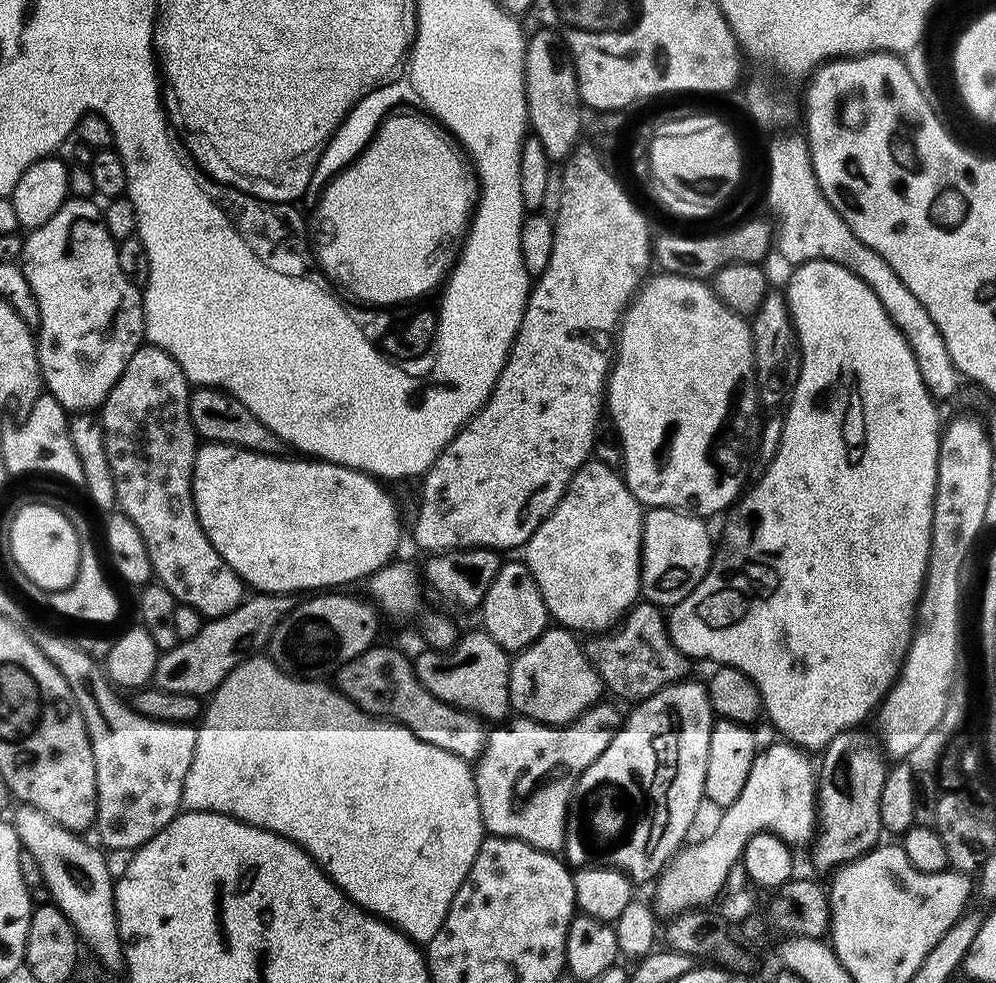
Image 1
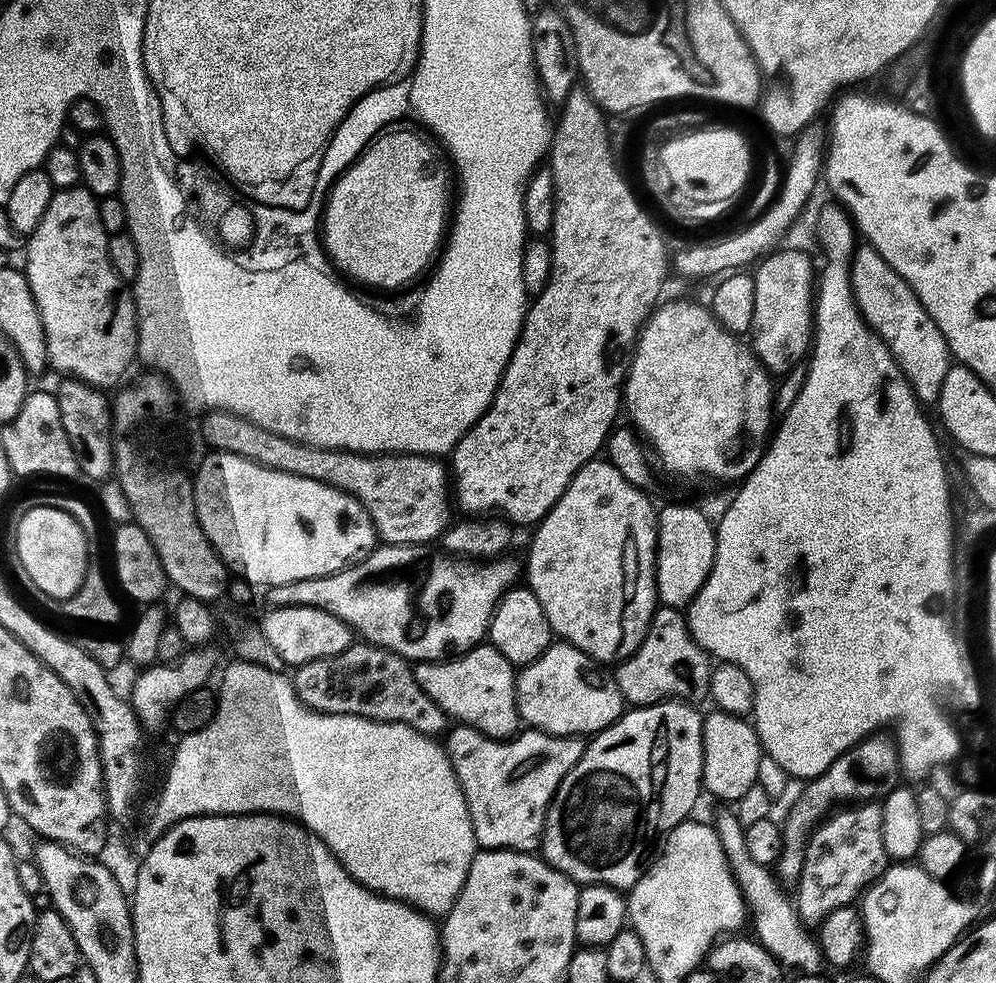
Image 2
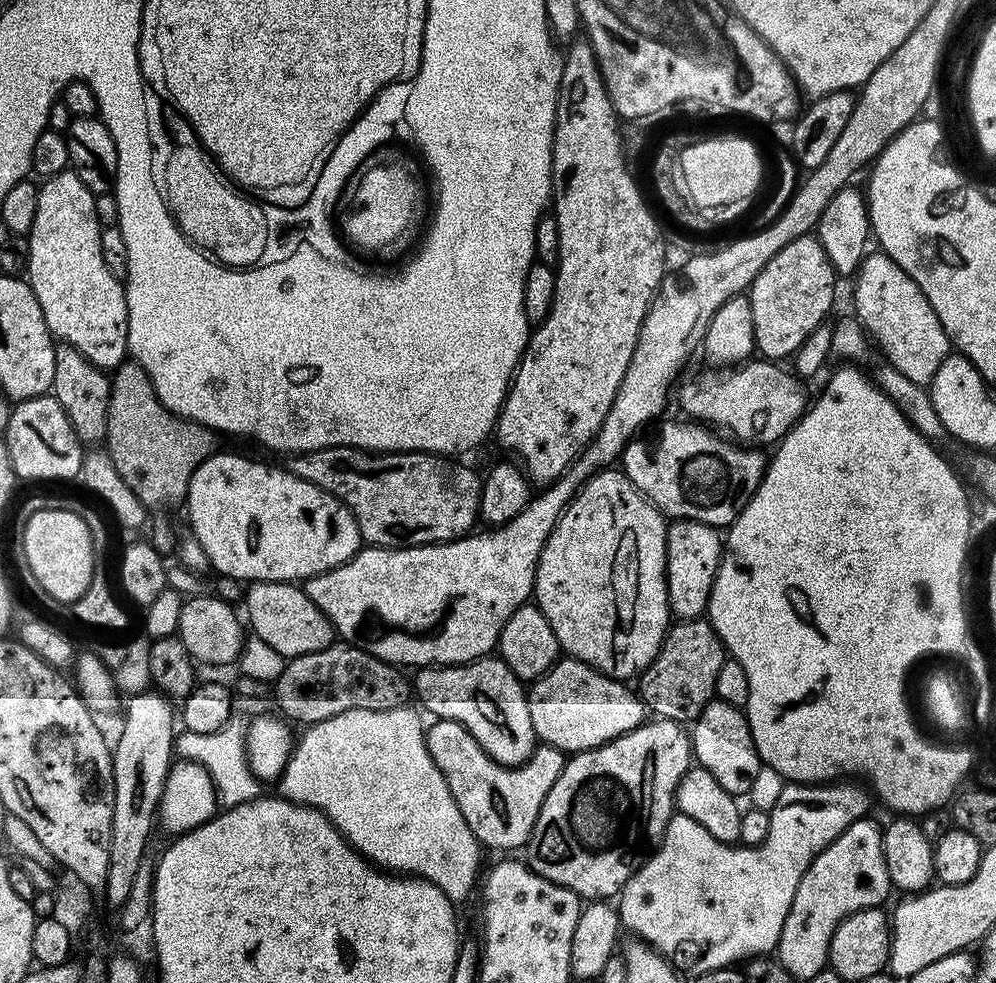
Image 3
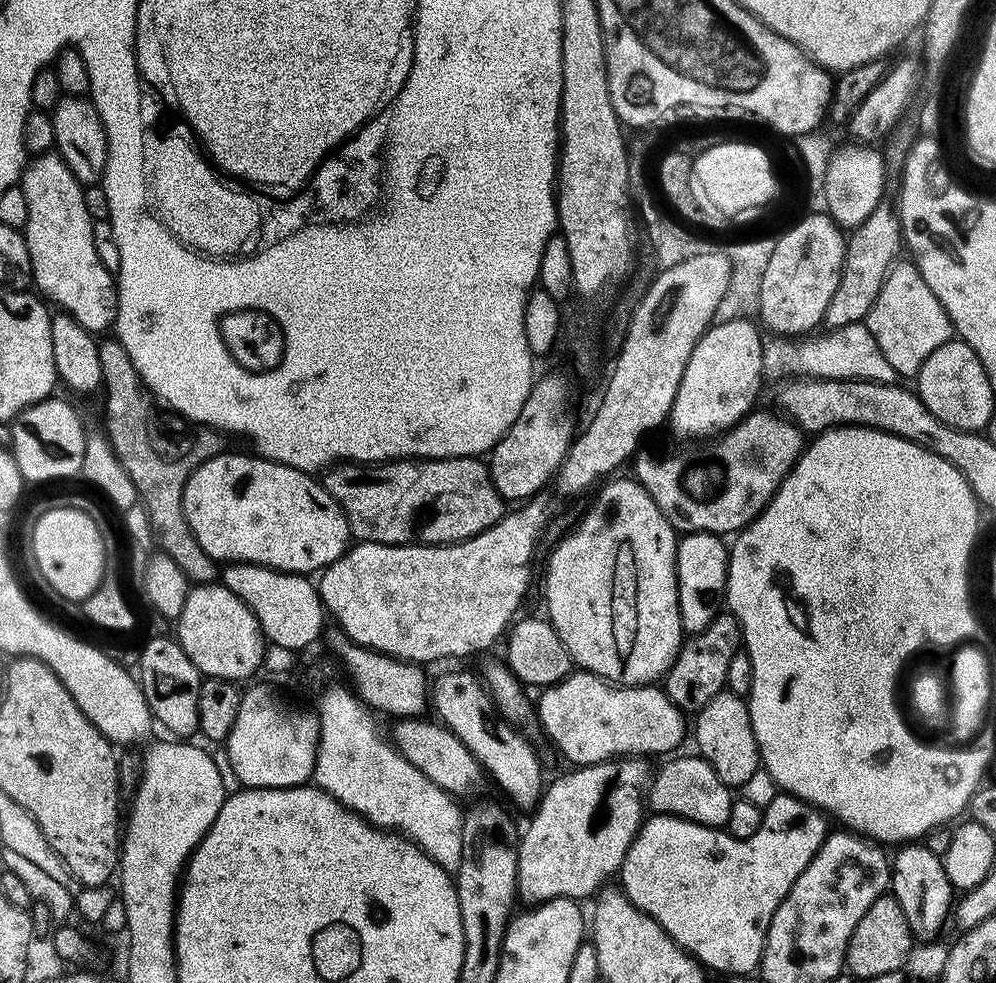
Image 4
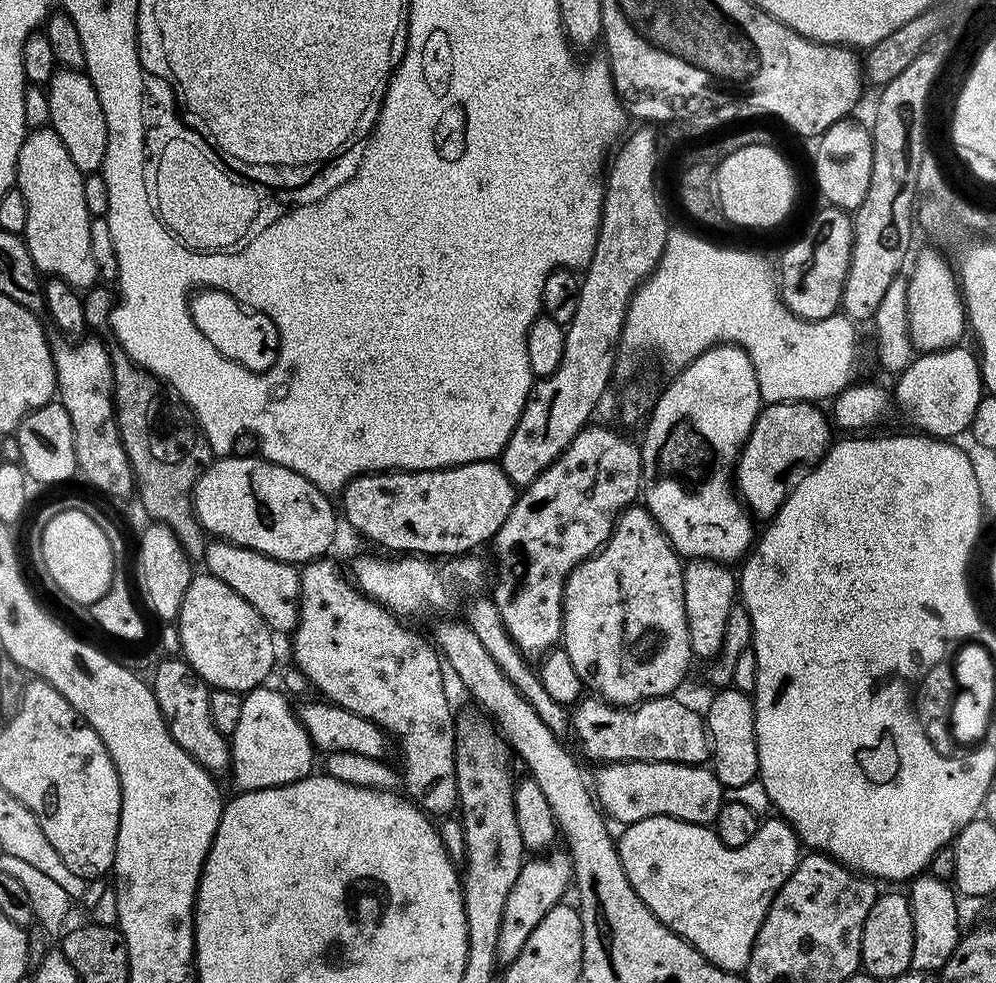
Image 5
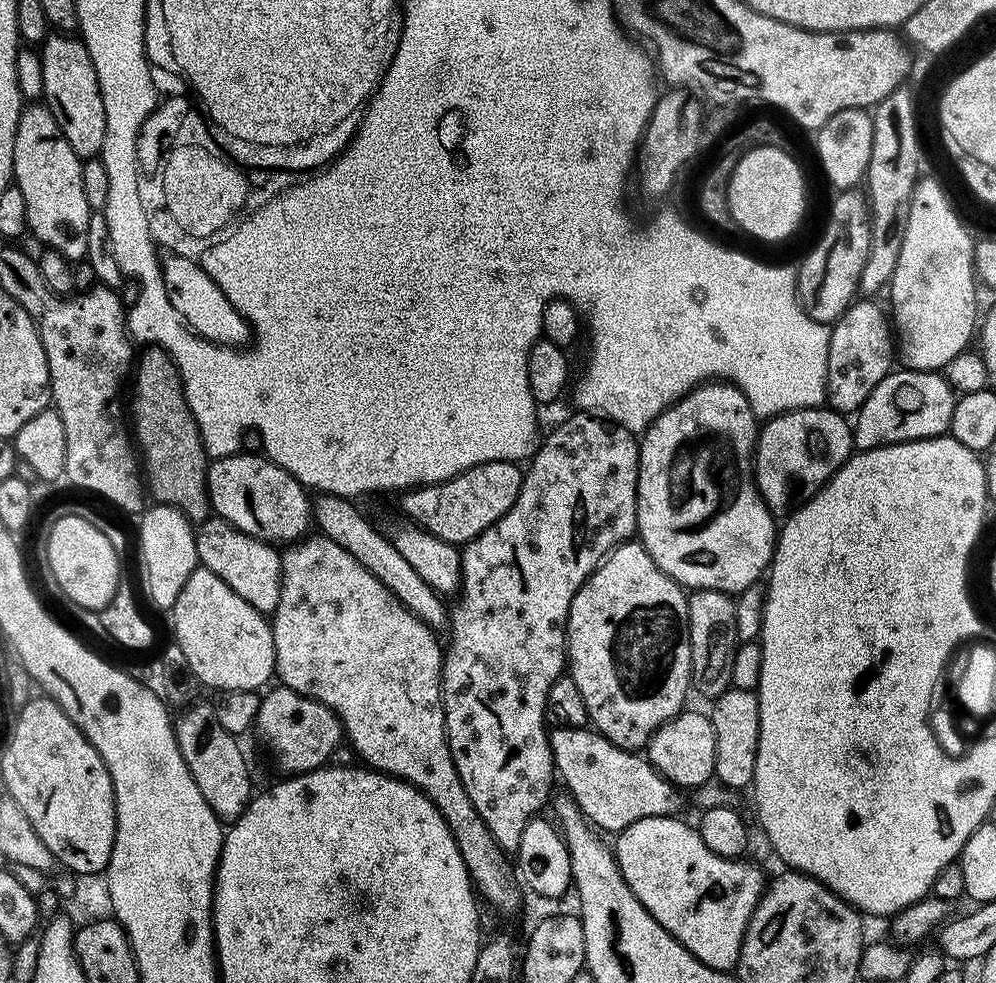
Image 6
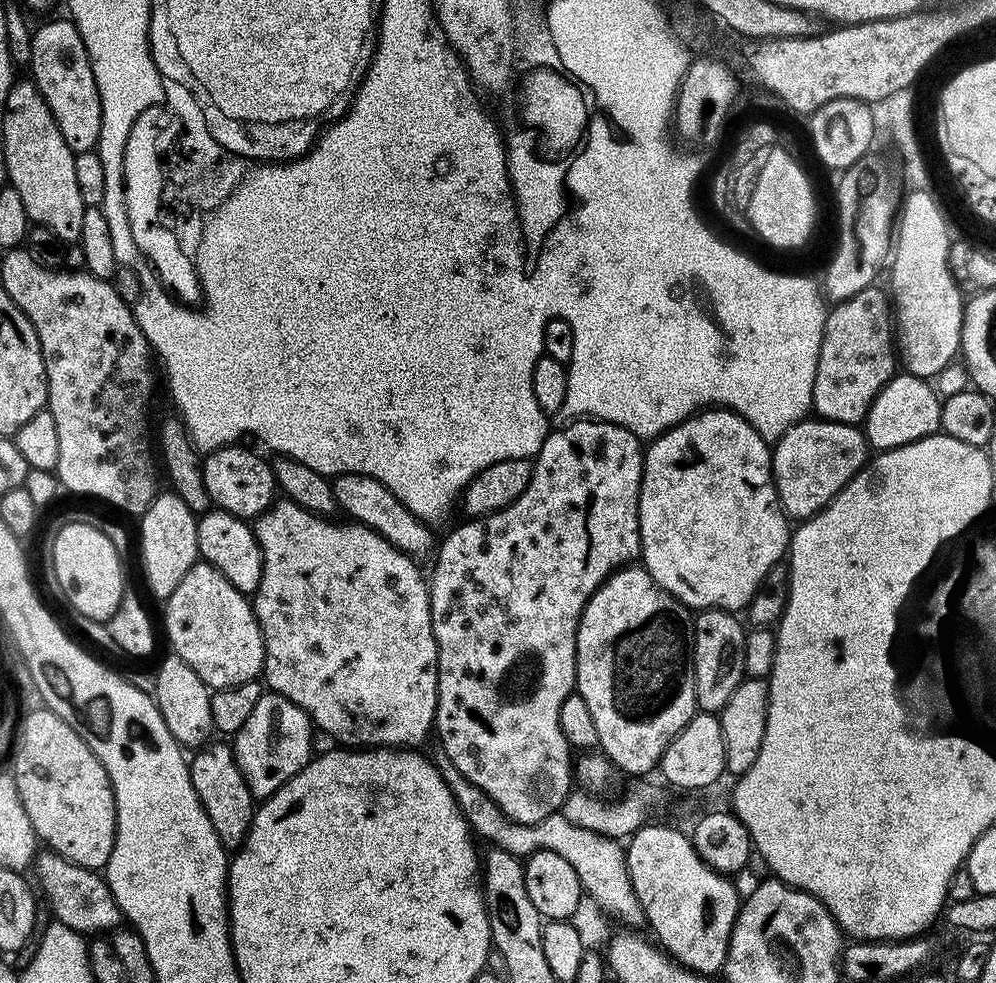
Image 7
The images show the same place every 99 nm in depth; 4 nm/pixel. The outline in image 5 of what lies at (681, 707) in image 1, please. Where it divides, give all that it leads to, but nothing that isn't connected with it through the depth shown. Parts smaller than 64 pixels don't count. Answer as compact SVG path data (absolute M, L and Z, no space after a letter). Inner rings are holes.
M549 851L535 858L525 859L522 870L518 874L518 882L514 882L514 890L510 890L510 898L506 900L506 910L502 912L502 930L498 932L497 961L507 966L522 954L522 946L526 946L526 938L534 934L534 926L550 914L555 904L565 899L564 891L571 889L574 884L572 872L572 857L567 851Z

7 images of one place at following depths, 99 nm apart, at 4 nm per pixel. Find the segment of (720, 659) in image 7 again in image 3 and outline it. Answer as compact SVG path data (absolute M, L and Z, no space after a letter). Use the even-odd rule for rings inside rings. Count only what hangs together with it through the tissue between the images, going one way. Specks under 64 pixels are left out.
M672 520L668 524L666 542L668 611L677 621L703 617L708 610L708 599L716 581L716 572L720 569L721 533L697 520Z

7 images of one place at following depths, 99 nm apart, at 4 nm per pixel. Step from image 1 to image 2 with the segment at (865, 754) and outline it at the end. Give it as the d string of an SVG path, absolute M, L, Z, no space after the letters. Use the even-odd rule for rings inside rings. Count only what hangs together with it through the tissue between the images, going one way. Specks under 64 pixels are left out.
M860 802L855 806L844 806L833 811L827 819L817 824L804 848L804 865L798 877L800 893L794 896L797 914L805 925L818 926L824 921L826 914L855 905L862 894L867 892L868 887L879 876L884 875L888 863L888 855L882 846L882 810L879 803Z

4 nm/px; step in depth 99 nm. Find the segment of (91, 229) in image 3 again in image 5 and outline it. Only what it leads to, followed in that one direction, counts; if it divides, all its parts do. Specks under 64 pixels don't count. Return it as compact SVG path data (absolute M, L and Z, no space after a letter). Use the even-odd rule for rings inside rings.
M51 126L29 131L22 142L22 150L18 150L16 163L16 183L14 187L26 198L26 226L22 233L24 245L30 250L30 258L34 258L36 271L45 277L57 276L66 281L73 290L87 290L97 283L96 263L90 254L90 226L93 216L86 210L86 197L82 194L85 173L74 166L66 146L62 146L62 138Z

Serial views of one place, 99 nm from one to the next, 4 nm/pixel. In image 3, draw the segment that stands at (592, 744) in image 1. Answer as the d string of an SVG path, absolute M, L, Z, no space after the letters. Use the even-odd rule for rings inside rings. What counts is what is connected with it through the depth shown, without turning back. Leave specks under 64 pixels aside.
M453 720L429 723L424 741L430 758L434 758L438 770L442 770L442 778L446 778L446 786L450 786L450 794L454 794L454 802L458 802L458 810L462 810L462 818L466 818L466 826L470 826L474 838L485 849L523 849L532 836L534 822L542 810L542 802L546 802L546 794L550 794L550 786L554 786L558 774L562 774L565 753L538 746L525 764L507 768L494 762L494 758L474 742L466 726Z

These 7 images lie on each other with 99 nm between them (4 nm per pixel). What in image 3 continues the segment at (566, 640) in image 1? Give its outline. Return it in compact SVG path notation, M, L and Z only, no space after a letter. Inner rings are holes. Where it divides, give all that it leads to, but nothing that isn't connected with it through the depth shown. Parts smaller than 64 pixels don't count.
M561 658L544 676L531 681L527 689L528 705L530 706L530 722L534 722L537 741L541 745L556 748L565 754L575 754L594 750L640 724L645 723L646 709L643 700L635 691L628 689L627 683L604 676L596 668L584 664L580 660Z

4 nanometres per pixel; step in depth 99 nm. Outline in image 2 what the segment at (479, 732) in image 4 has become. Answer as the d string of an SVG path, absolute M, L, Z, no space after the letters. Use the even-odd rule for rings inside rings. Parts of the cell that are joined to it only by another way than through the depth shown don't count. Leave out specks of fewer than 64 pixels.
M481 642L443 662L417 663L414 671L418 686L422 686L422 690L426 690L453 721L477 728L491 740L507 740L517 735L522 724L520 711L516 709L517 669L502 658L491 643Z

